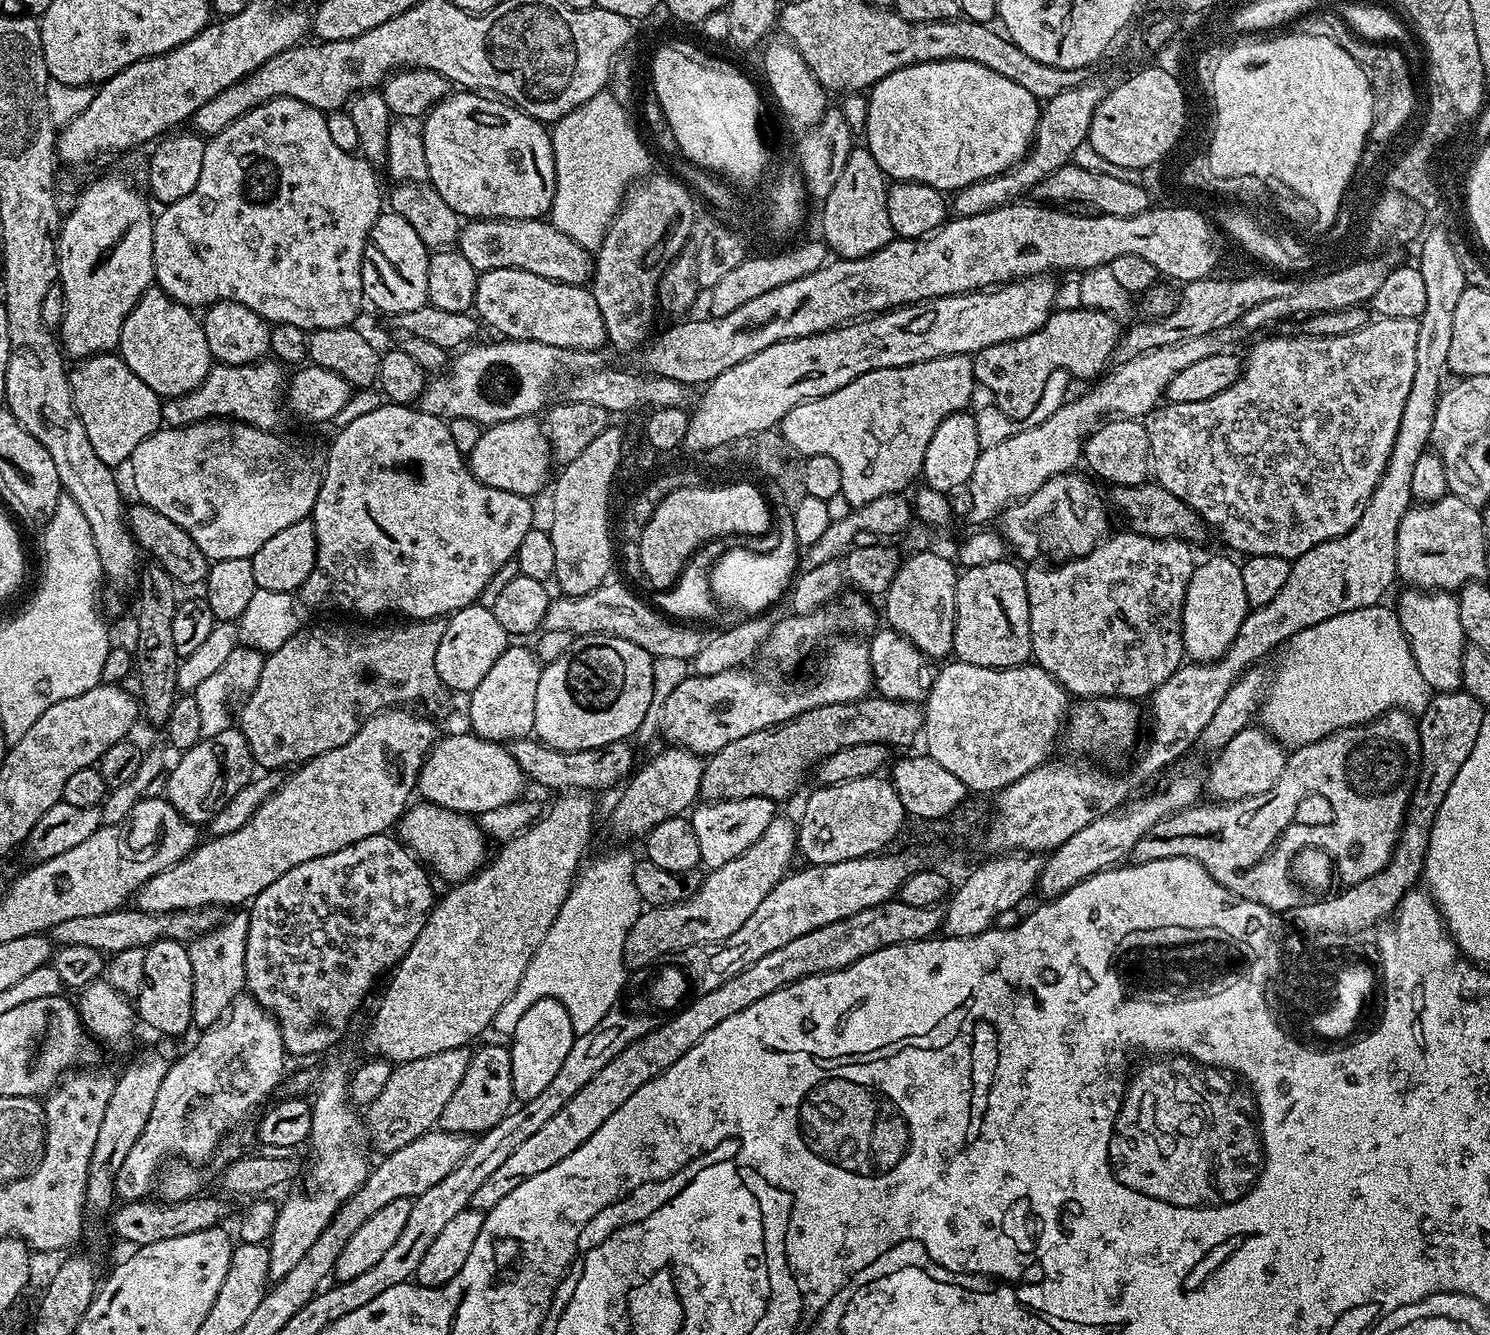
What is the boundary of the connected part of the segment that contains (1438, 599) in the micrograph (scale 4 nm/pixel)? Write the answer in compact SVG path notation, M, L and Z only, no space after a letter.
M1404 590L1394 611L1408 639L1414 662L1422 670L1433 693L1454 692L1462 682L1462 654L1466 647L1462 618L1458 618L1458 599L1444 590Z

